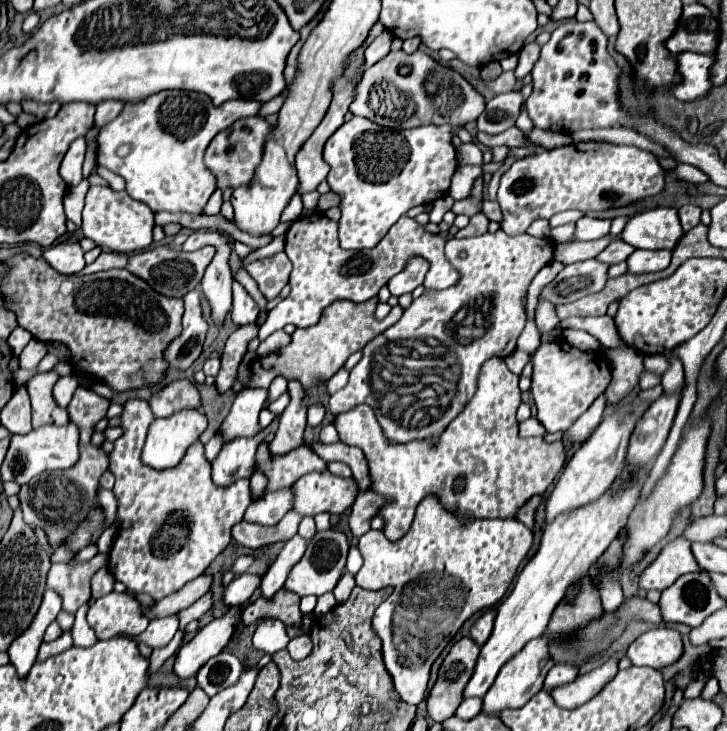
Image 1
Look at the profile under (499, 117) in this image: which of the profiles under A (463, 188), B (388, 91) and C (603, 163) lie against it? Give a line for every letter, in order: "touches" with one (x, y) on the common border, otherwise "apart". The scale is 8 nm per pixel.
A: apart
B: touches (482, 111)
C: apart

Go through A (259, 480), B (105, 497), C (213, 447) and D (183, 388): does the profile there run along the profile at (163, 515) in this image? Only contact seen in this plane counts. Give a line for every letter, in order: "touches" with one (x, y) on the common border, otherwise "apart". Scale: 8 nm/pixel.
A: touches (250, 490)
B: touches (117, 505)
C: touches (204, 456)
D: touches (151, 409)

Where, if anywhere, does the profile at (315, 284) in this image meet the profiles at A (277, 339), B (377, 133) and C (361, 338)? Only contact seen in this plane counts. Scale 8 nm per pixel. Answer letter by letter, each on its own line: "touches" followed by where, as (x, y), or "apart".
A: touches (271, 333)
B: touches (366, 248)
C: touches (332, 303)

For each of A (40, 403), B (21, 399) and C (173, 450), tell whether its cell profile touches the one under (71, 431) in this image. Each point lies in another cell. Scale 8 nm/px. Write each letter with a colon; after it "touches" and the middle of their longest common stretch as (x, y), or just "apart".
A: touches (51, 423)
B: touches (21, 434)
C: apart

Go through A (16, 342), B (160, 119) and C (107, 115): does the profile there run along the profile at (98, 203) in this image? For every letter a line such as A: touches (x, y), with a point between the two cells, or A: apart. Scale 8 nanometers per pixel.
A: apart
B: touches (139, 200)
C: apart

